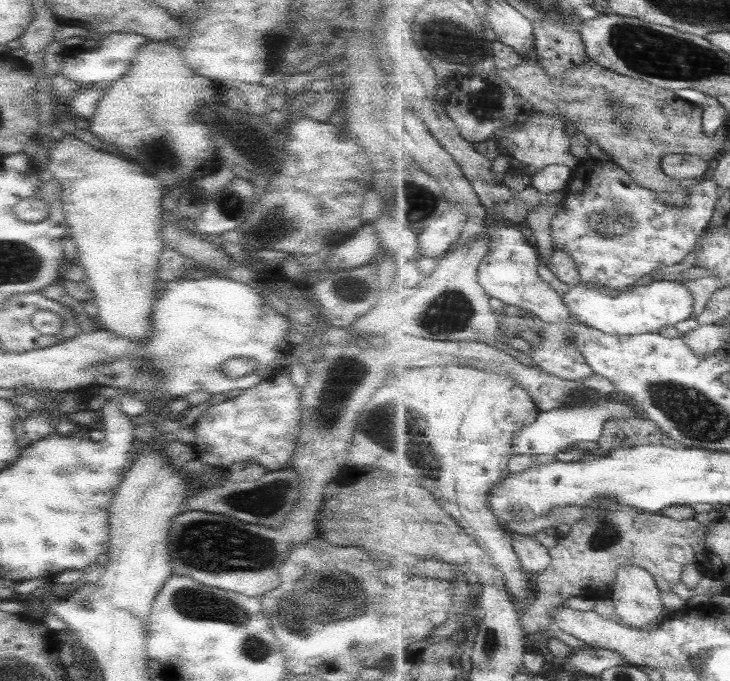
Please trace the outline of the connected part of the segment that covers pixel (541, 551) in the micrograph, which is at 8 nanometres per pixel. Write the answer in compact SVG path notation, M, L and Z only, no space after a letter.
M520 535L514 539L513 543L525 571L531 575L541 574L552 564L551 548L548 548L533 535Z

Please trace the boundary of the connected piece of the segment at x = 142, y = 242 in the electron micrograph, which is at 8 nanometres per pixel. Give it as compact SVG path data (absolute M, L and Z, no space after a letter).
M72 133L65 135L55 146L50 152L47 167L63 188L61 202L69 236L77 244L79 262L83 264L87 276L86 283L93 291L93 298L99 309L99 326L116 332L130 342L146 344L146 340L150 340L152 336L151 314L160 290L159 260L165 247L161 234L162 211L168 208L164 198L166 188L154 173L148 172L140 164L126 160L121 154L97 149Z

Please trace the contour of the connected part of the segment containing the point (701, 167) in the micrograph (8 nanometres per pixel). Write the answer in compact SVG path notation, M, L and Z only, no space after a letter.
M670 154L663 160L663 168L668 176L674 177L676 180L692 180L695 178L700 181L712 173L710 161L692 155Z

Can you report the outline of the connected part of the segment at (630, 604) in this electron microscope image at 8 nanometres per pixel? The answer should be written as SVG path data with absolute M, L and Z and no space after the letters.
M629 564L622 567L618 571L617 583L609 592L622 625L644 629L650 622L662 622L670 615L662 602L662 592L654 573L641 566Z

